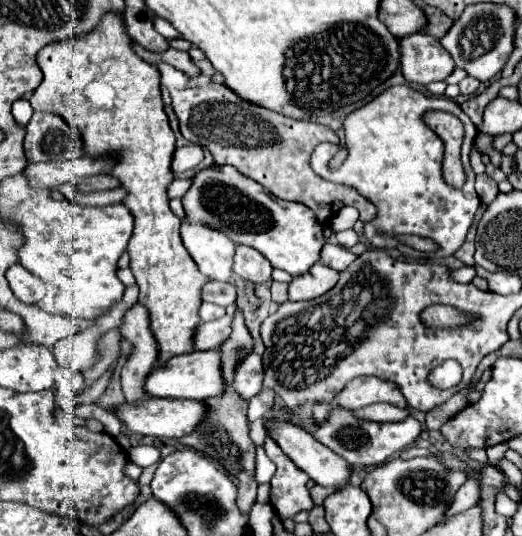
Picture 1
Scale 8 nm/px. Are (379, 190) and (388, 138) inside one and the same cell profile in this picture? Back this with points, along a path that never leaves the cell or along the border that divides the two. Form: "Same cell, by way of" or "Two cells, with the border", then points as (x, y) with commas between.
Same cell, by way of (376, 179)

